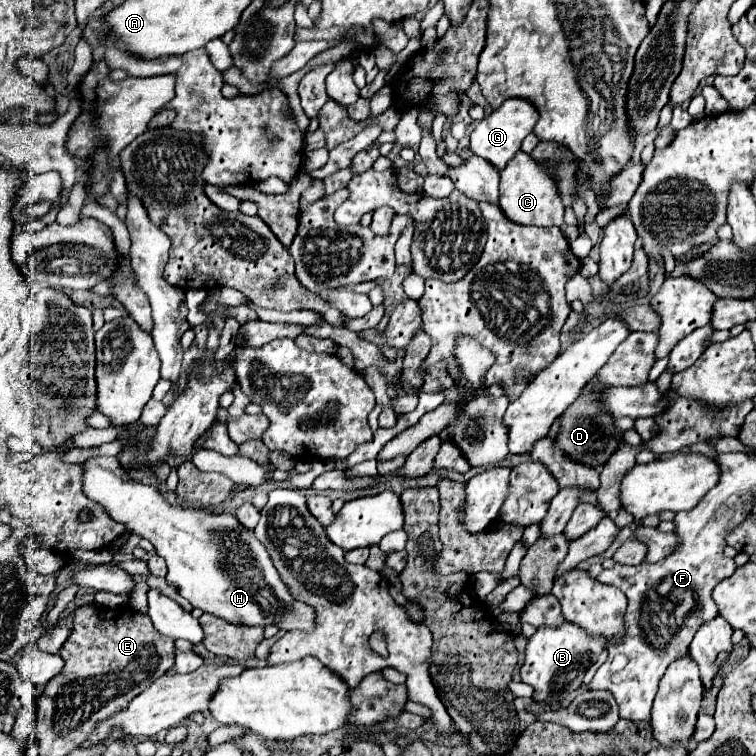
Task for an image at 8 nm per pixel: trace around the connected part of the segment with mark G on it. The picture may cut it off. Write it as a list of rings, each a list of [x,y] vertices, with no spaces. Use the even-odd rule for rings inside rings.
[[[507,99],[489,117],[481,119],[481,123],[473,129],[469,149],[473,155],[485,159],[487,163],[491,163],[501,171],[505,169],[509,159],[513,159],[513,155],[519,151],[521,141],[533,131],[535,123],[537,123],[537,111],[533,111],[531,103],[525,103],[525,99]]]

